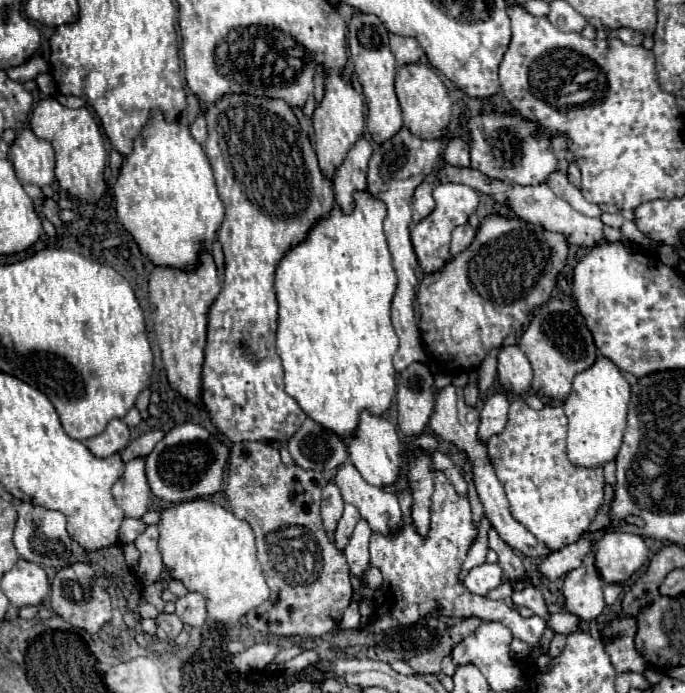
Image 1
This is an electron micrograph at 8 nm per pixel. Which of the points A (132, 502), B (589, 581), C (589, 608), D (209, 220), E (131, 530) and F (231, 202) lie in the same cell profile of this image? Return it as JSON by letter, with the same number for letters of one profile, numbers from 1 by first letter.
{"A":1,"B":2,"C":2,"D":3,"E":4,"F":5}

